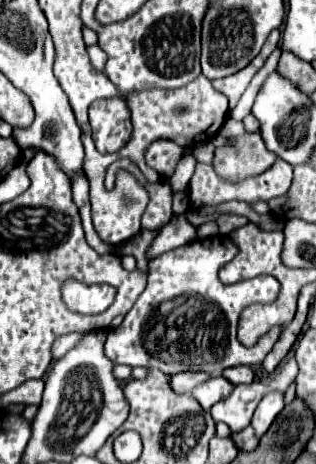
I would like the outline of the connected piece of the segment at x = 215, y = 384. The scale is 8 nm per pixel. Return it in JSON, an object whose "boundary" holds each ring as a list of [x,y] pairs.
{"boundary":[[[213,377],[199,387],[193,389],[193,397],[201,403],[205,411],[209,411],[215,403],[223,401],[233,391],[233,383],[229,383],[225,377]]]}

